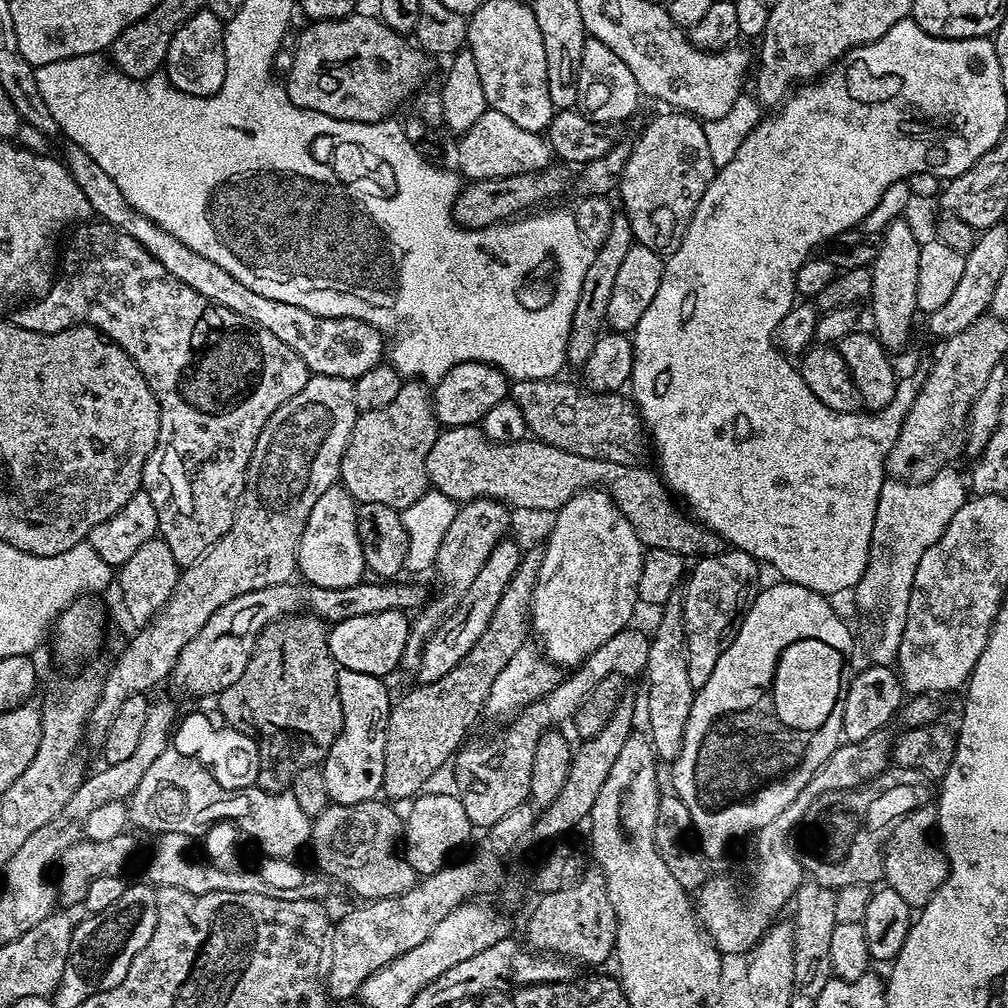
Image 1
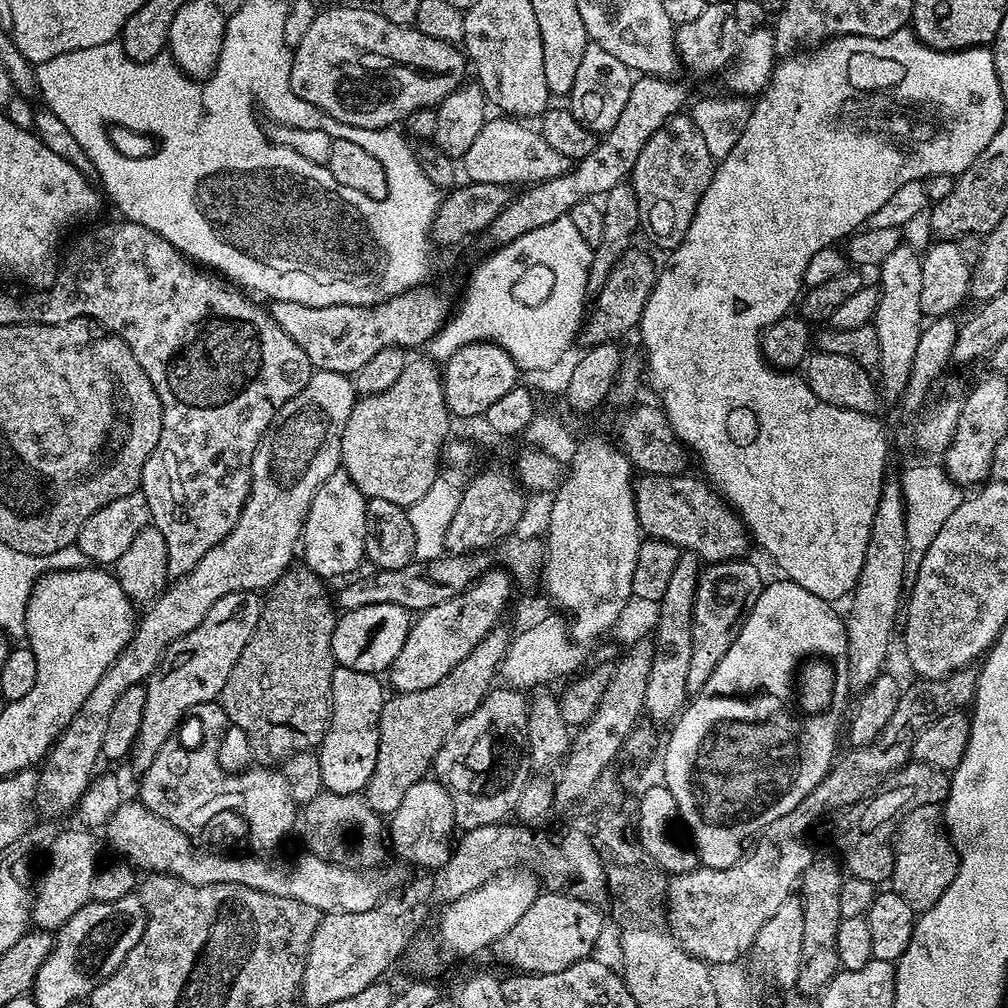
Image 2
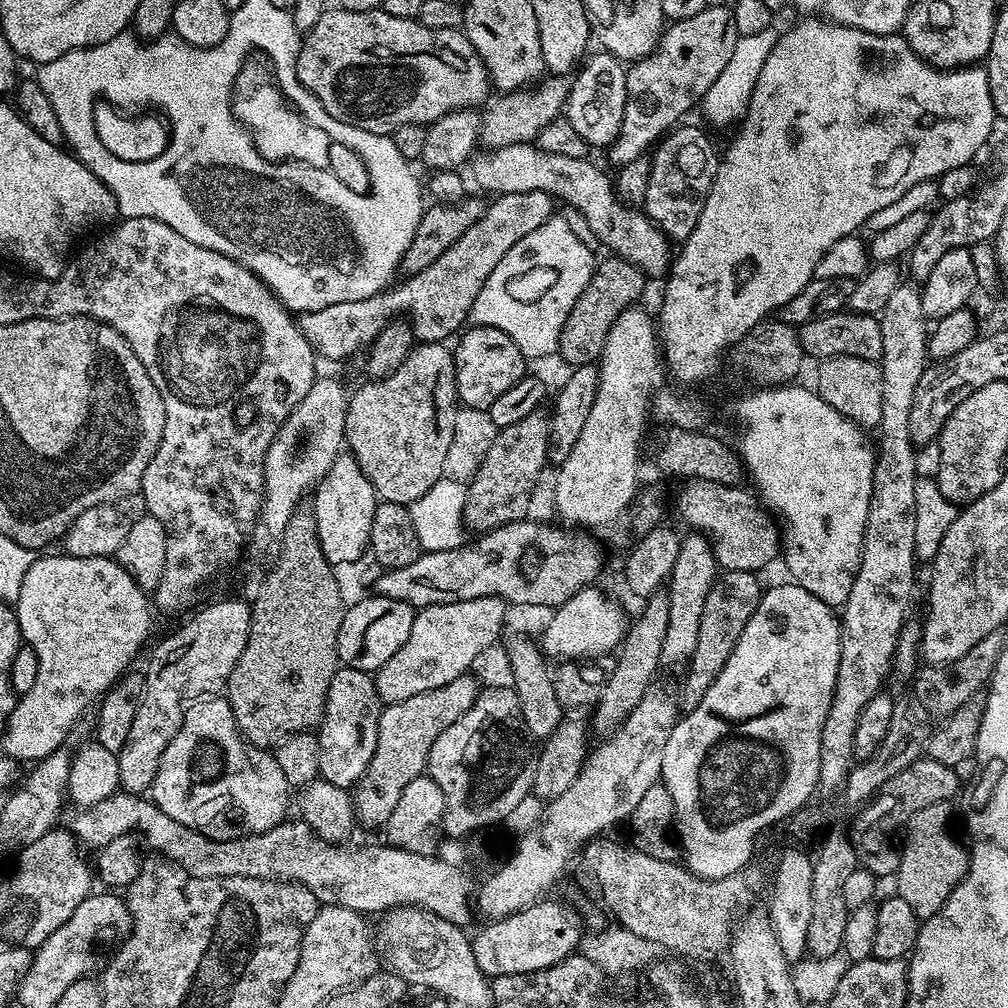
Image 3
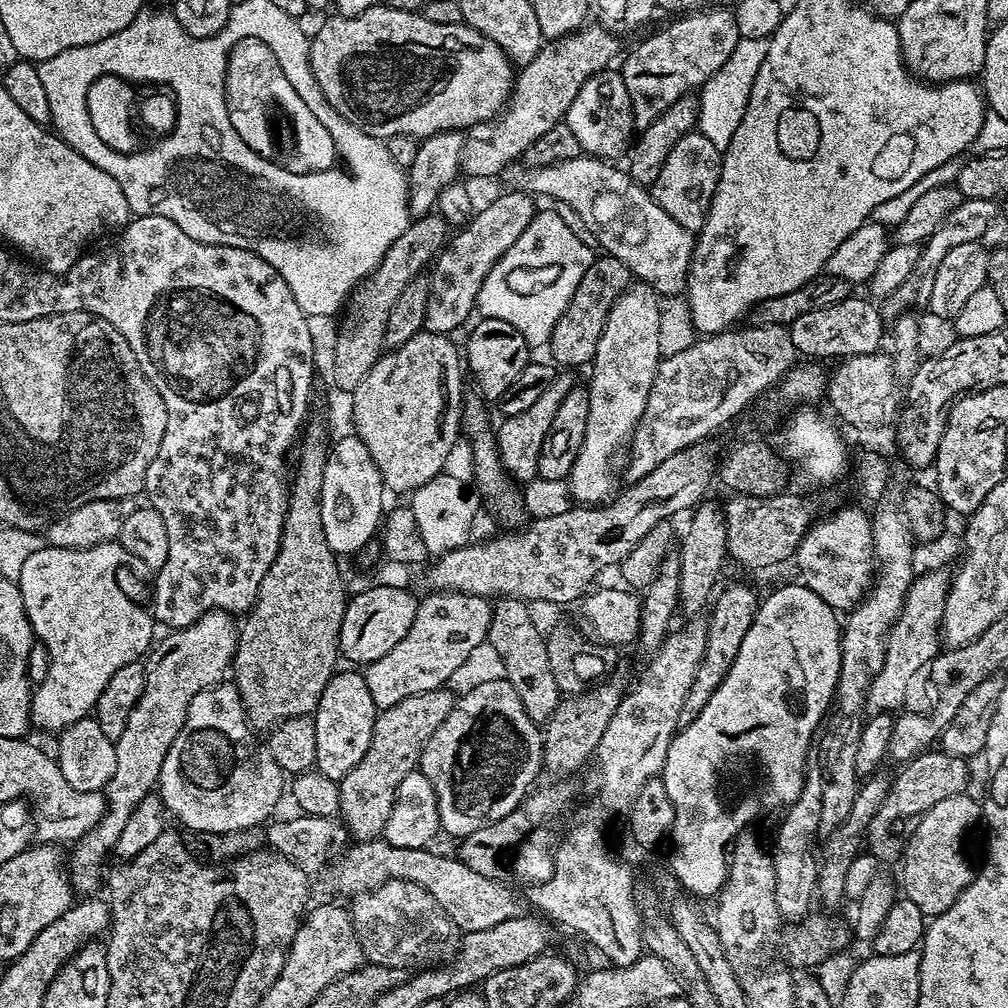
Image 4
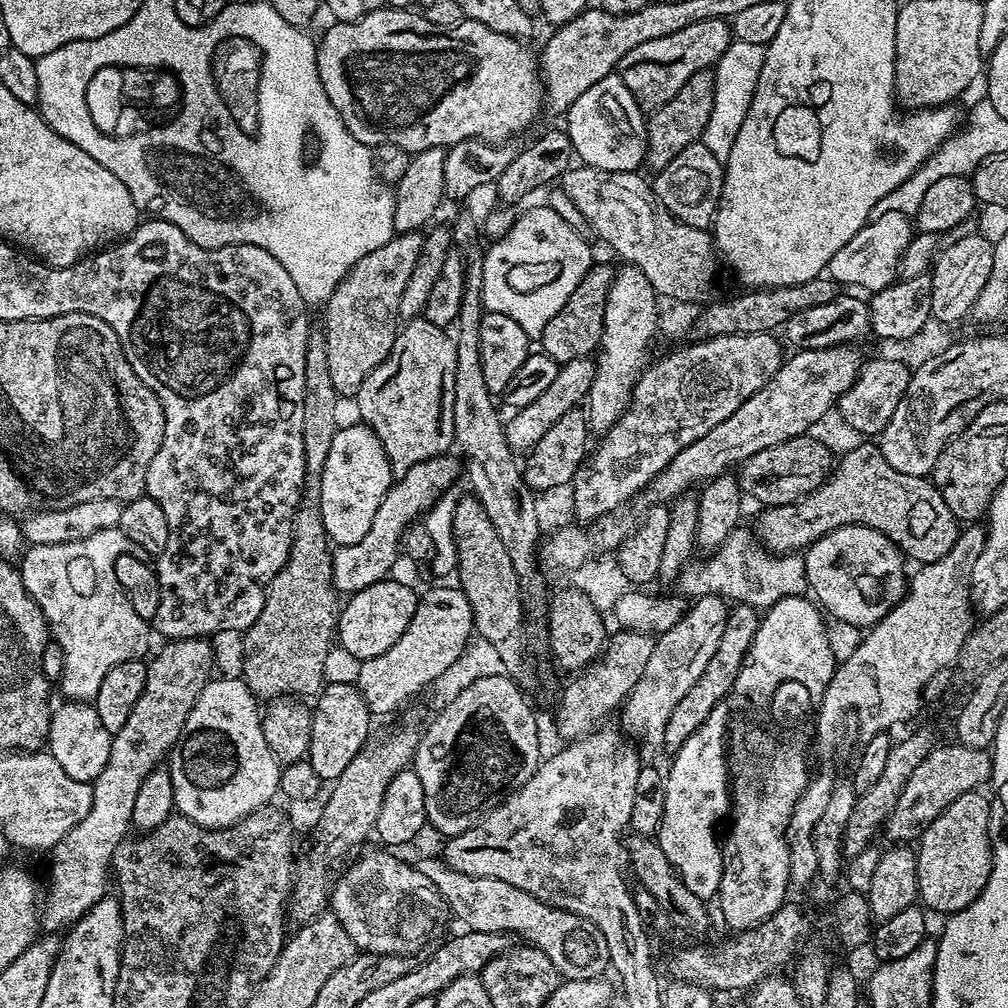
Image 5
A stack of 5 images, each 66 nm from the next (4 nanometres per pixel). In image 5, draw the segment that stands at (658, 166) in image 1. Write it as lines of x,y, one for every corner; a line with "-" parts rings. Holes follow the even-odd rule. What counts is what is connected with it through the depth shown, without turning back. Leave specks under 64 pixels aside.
703,142
686,146
678,158
674,158
661,172
655,173
651,181
656,197
677,216
695,228
711,229
712,221
716,219
716,211
720,205
720,195
724,185
724,166
722,161
714,158
710,150
706,150
-
656,179
656,180
655,180

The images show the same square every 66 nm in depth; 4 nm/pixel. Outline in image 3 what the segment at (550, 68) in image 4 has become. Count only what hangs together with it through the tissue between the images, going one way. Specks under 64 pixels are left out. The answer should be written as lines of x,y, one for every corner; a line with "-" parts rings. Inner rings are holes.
548,74
539,82
521,88
519,92
497,95
495,97
497,100
493,99
483,109
480,118
479,143
485,149
491,150
511,144
526,144
535,141
536,135
546,130
546,126
550,126
550,122
554,122
565,111
569,87
570,80
567,75

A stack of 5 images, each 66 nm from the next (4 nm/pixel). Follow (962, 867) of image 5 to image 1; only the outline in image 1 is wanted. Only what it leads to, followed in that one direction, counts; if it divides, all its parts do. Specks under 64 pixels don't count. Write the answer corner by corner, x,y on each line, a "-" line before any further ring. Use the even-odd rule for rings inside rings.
921,803
912,812
905,812
890,829
884,849
884,880
913,910
919,910
930,902
930,898
948,877
948,857
934,839
937,827
936,804

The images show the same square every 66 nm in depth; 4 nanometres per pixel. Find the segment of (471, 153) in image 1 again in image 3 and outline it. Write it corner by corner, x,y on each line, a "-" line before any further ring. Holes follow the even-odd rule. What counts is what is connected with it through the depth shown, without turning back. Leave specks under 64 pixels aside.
529,142
481,151
471,161
470,167
472,167
472,180
481,188
481,190
479,189
481,193
492,192
491,194
501,196
502,194
522,194
522,190
542,190
557,201
562,200
561,202
565,205
577,208
581,212
582,217
586,218
589,223
590,230
599,238
601,245
605,249
609,248
607,250
609,253
621,256
621,258
628,260
634,266
638,266
644,271
645,277
663,277
674,259
674,248
668,237
664,235
664,231
643,210
639,207
625,204
616,195
613,177
611,175
607,176
598,165
591,164
590,161
591,159
588,158
583,160
566,158
566,154
550,154
542,151
535,143

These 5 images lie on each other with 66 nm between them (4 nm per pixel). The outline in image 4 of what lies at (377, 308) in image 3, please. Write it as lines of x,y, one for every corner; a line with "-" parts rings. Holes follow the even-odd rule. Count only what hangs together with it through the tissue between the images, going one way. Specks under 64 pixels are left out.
504,190
501,196
494,197
485,208
483,205
472,221
465,228
459,229
441,248
430,268
432,289
426,302
424,319
427,331
456,334
464,323
467,325
473,319
486,274
490,274
502,254
506,254
506,250
510,250
510,246
514,246
514,242
526,234
526,226
530,226
538,211
535,203
537,201
529,193

